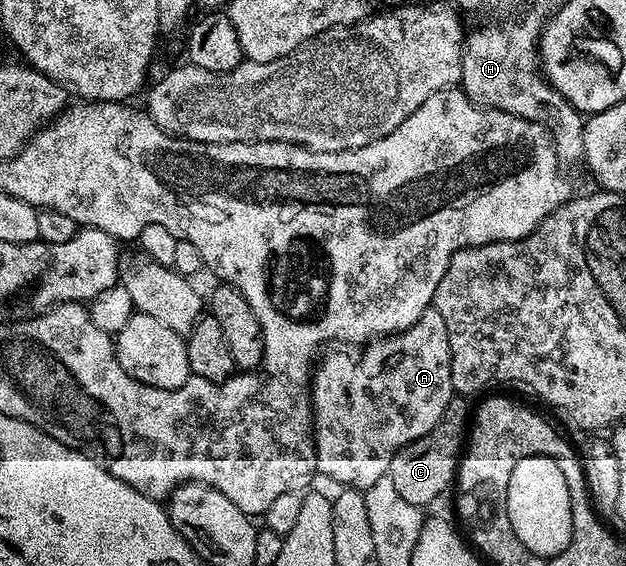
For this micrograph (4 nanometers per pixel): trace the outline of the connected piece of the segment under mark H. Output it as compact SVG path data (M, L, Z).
M524 16L521 20L496 20L464 37L460 61L462 91L482 108L493 108L518 118L542 124L552 136L556 158L561 165L580 164L584 158L585 117L548 79L540 67L538 41L542 20Z

